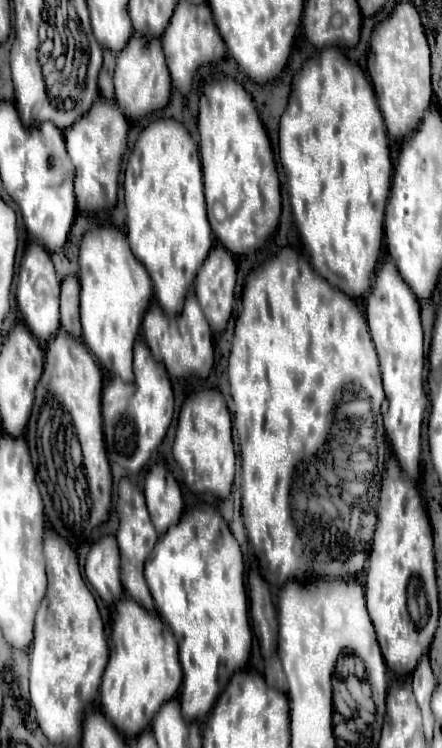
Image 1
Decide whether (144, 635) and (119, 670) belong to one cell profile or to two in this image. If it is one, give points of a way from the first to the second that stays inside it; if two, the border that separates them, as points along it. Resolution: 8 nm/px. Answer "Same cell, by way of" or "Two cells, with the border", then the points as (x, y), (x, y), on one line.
Same cell, by way of (122, 667)

